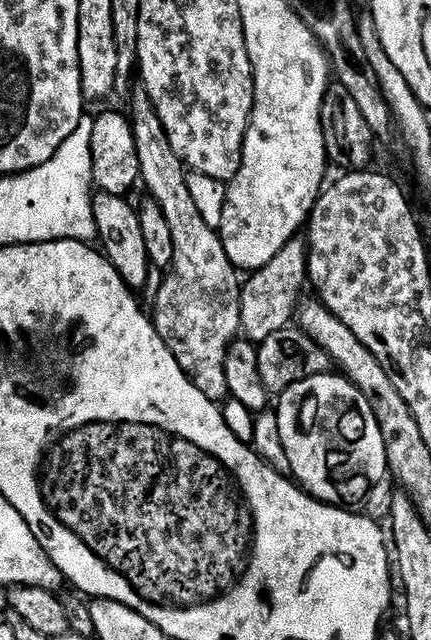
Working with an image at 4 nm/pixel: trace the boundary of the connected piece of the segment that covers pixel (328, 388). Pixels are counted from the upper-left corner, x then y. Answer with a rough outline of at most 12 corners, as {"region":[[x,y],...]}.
{"region":[[342,374],[277,397],[293,479],[358,506],[388,476],[380,426]]}

